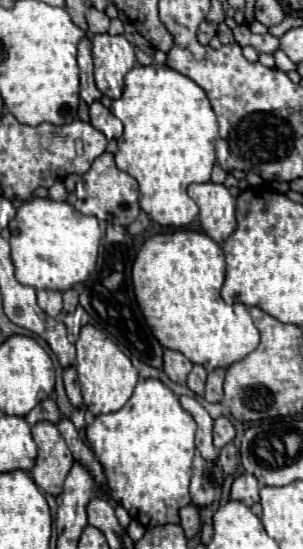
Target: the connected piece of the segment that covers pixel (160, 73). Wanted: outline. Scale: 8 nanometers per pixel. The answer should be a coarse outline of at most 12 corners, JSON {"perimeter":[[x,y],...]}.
{"perimeter":[[134,66],[110,112],[116,166],[160,226],[198,218],[218,122],[168,66]]}

